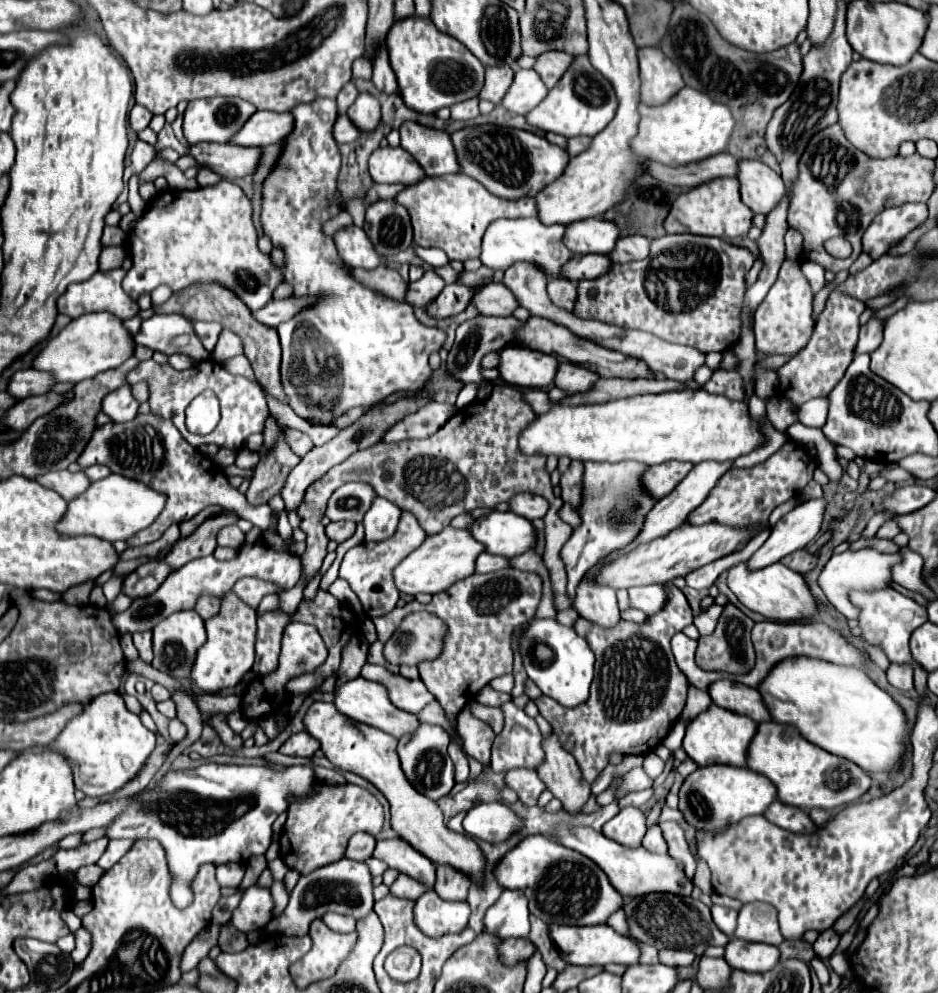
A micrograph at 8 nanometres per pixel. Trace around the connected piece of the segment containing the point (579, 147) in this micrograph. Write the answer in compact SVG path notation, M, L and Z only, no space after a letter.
M577 136L577 138L569 140L567 152L569 152L569 156L577 156L577 154L585 152L589 146L591 146L591 138L589 136Z

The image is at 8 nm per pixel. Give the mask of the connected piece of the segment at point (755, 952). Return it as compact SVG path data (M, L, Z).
M731 938L725 946L725 962L737 970L745 972L767 972L779 962L779 948L771 944L743 942Z

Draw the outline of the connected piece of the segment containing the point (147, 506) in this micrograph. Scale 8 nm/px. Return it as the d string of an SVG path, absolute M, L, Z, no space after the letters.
M111 474L99 482L93 482L85 494L77 496L73 502L69 502L69 510L65 518L57 524L57 532L67 536L97 536L101 540L129 540L143 528L151 526L155 518L165 508L165 494L137 482L129 480L121 474Z

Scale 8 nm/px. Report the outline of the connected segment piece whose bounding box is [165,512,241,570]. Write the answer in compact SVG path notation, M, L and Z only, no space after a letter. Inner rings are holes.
M225 512L215 518L205 520L189 538L179 540L173 548L173 552L165 560L177 570L195 558L203 558L203 556L213 554L213 550L217 546L215 534L227 524L237 524L237 520L241 520L241 516L237 512Z

